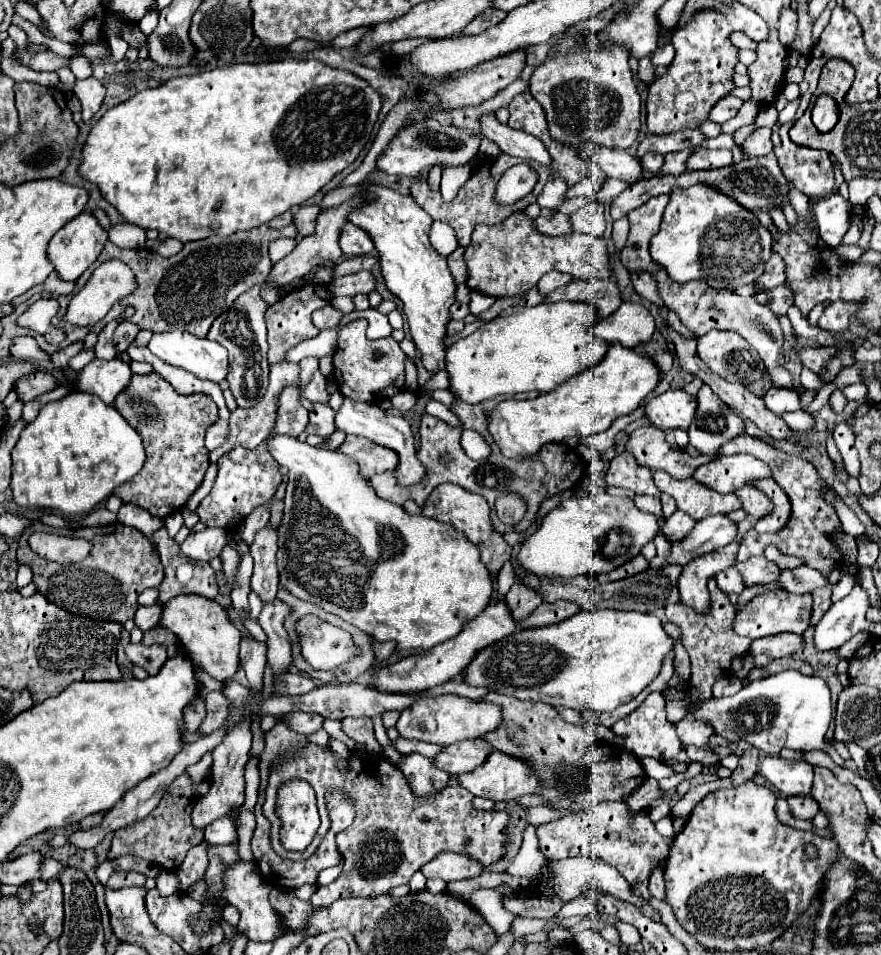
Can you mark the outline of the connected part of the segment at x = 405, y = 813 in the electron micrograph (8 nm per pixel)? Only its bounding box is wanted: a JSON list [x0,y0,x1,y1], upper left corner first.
[264,744,510,908]

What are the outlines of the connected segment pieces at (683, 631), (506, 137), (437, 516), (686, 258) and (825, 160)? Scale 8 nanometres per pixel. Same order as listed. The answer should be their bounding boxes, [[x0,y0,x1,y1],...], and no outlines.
[[666,578,750,700],[482,114,552,166],[422,484,512,574],[650,186,772,288],[774,124,834,196]]

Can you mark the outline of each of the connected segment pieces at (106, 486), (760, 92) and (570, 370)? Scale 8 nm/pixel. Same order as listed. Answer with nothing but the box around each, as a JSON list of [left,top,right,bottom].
[[12,392,144,516],[748,32,788,104],[446,302,608,404]]

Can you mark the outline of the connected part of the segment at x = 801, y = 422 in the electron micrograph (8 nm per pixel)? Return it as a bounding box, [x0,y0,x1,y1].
[782,410,814,434]

